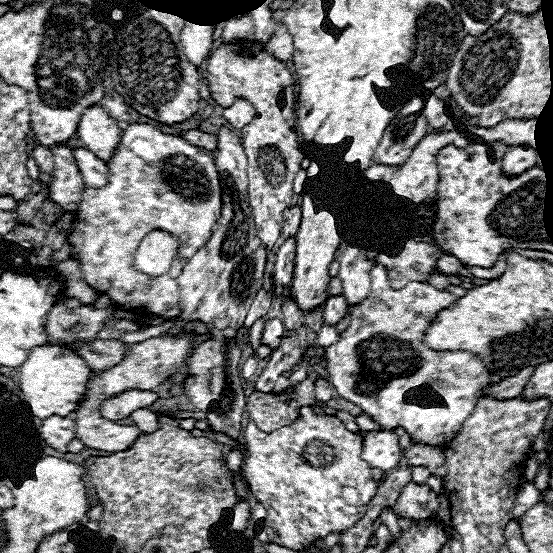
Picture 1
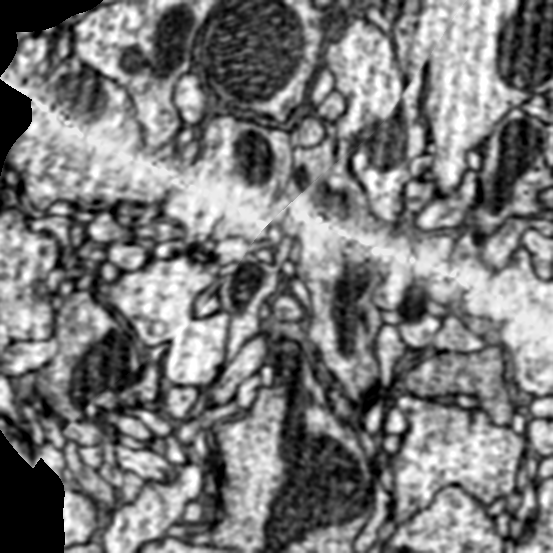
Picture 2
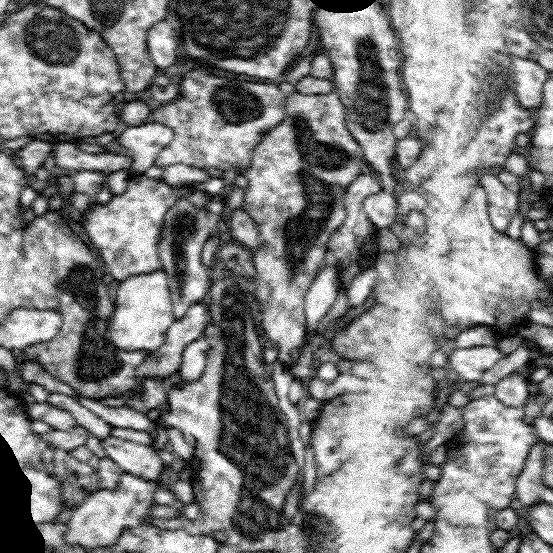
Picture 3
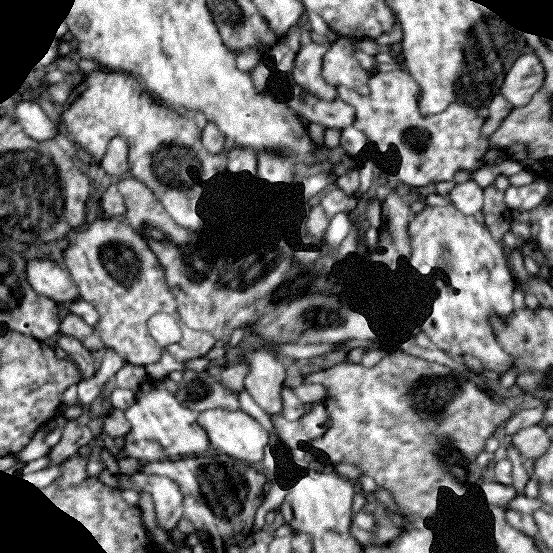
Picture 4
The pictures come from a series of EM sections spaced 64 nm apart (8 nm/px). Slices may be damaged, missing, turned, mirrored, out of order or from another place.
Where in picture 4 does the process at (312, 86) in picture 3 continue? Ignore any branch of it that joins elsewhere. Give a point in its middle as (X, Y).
(114, 201)

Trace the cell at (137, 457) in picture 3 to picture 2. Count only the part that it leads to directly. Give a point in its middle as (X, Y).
(148, 466)

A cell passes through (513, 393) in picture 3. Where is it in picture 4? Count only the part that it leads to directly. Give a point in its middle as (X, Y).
(525, 177)

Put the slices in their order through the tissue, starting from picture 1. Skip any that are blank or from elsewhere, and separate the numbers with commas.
1, 4, 2, 3

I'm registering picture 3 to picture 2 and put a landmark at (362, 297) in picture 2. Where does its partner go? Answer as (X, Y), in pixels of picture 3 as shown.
(316, 239)

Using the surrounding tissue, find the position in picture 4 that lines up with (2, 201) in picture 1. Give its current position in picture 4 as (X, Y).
(69, 391)

